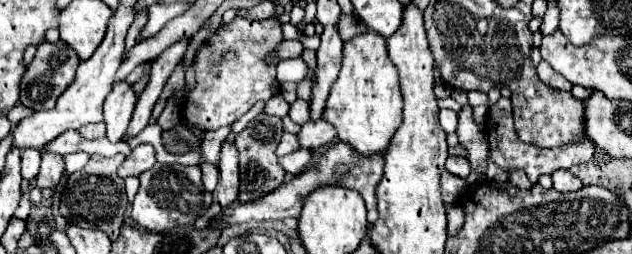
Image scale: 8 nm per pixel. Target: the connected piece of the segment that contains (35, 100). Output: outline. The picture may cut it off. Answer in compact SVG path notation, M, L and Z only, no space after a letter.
M61 39L57 43L41 43L37 47L37 53L35 53L29 69L25 71L25 75L21 79L21 103L25 107L31 107L33 111L43 111L43 109L55 107L59 95L63 95L67 85L73 81L79 61L81 61L79 55L75 55L75 51L71 47L67 47L67 43L63 43Z

